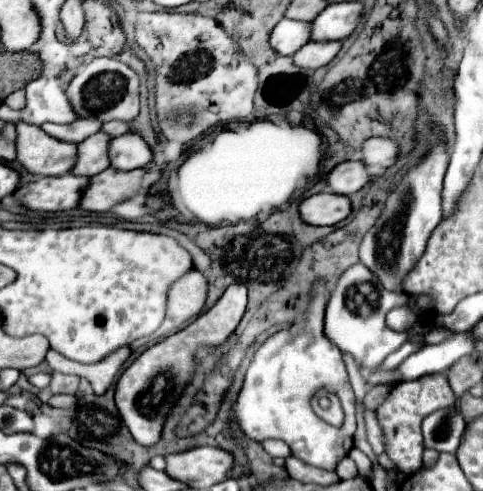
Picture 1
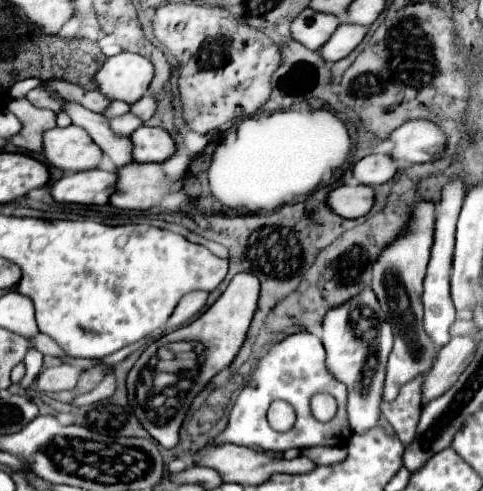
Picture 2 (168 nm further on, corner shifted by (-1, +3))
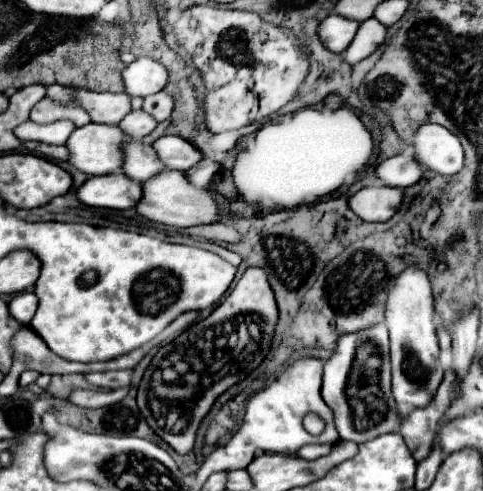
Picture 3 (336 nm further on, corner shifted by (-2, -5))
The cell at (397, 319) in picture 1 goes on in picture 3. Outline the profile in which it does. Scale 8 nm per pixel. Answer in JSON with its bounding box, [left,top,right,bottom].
[385,268,445,408]

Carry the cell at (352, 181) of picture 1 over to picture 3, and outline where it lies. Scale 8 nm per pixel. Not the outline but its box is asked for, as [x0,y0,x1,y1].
[377,152,425,188]

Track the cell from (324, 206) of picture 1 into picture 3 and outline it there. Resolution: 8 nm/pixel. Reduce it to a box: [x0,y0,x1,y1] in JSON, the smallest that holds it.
[351,186,403,222]

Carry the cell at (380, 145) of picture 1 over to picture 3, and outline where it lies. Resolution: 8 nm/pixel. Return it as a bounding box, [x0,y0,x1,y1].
[413,124,463,174]

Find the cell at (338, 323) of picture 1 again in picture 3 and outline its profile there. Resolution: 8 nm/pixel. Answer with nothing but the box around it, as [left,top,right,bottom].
[321,324,401,444]

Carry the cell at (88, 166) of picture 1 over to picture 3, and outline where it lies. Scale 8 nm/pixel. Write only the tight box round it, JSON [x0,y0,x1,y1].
[121,110,157,140]

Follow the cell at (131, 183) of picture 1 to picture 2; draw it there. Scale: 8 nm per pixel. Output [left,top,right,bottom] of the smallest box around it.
[110,162,172,210]

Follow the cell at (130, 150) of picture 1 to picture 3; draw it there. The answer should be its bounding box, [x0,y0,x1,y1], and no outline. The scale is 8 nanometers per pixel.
[153,136,203,172]

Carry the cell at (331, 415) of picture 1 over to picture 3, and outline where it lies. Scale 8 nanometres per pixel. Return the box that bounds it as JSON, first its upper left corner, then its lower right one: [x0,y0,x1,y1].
[303,414,325,434]

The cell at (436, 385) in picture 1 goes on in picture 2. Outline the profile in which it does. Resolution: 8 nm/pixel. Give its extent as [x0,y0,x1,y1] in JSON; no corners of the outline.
[380,376,424,446]

